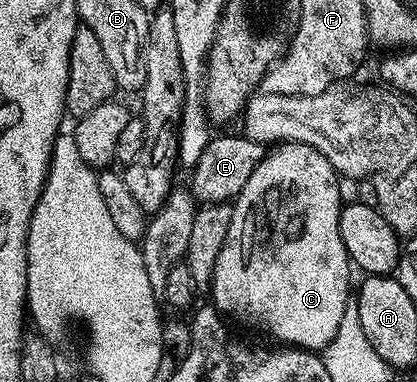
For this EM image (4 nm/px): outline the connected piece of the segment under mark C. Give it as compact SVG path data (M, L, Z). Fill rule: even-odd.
M281 142L265 154L262 162L254 169L254 173L250 173L250 181L246 181L246 185L232 203L232 230L226 233L222 253L218 253L218 261L214 265L214 277L210 284L213 299L211 302L221 315L229 320L237 319L240 323L249 323L252 327L261 327L262 330L268 331L270 338L277 339L275 341L277 344L299 347L317 353L323 352L334 337L334 333L338 333L338 325L342 325L342 313L350 301L350 295L348 295L350 260L340 232L342 198L340 199L339 182L341 183L341 180L338 178L336 170L330 165L330 161L326 161L326 157L322 157L322 153L318 153L318 149L305 143Z

